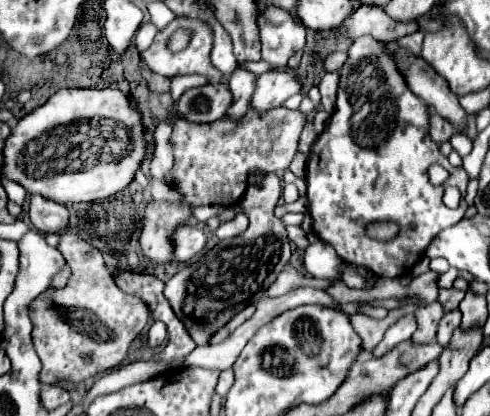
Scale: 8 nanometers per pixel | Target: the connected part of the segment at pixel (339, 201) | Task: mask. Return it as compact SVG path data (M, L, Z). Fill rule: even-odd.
M369 35L355 39L353 45L347 49L347 61L345 61L343 67L339 69L339 87L337 87L335 111L333 111L333 115L331 115L331 119L329 119L325 131L323 131L323 133L317 137L317 141L313 143L311 153L309 153L309 159L307 159L307 201L309 201L309 215L311 215L311 219L313 219L313 225L311 225L311 227L313 227L315 235L317 235L321 241L329 241L329 245L335 247L337 255L339 255L345 263L361 265L361 267L365 267L369 273L373 273L373 275L377 275L377 277L401 277L403 273L409 273L411 267L423 257L423 253L425 253L425 249L427 249L427 245L431 243L433 237L437 237L443 229L447 229L447 227L451 227L451 225L455 225L455 223L459 223L459 221L463 219L463 215L465 215L465 211L467 211L465 199L461 199L461 203L459 203L457 209L449 209L449 207L441 201L441 197L443 197L445 185L455 185L455 187L459 187L461 195L465 195L465 187L467 187L467 181L469 181L469 179L467 179L467 173L463 171L463 167L461 167L461 169L451 167L451 163L447 161L447 157L441 155L439 145L437 145L435 141L431 141L431 137L429 137L429 117L431 117L429 105L423 103L423 101L405 85L405 77L403 77L401 71L397 69L395 57L393 57L393 53L387 49L387 43L385 43L385 41L377 41L377 39L369 37ZM433 163L439 163L439 165L443 165L443 167L449 171L449 179L447 179L445 185L441 185L441 187L433 187L433 185L429 183L427 169L429 169L429 165L433 165ZM371 221L395 221L395 223L399 225L399 233L397 233L391 241L371 239L371 237L365 235L365 225L371 223Z

